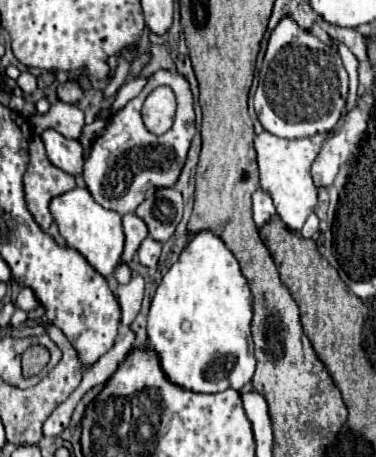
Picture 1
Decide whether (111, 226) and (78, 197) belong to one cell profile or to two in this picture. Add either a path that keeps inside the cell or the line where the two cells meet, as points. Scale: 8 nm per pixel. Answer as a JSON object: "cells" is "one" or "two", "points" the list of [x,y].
{"cells":"one","points":[[87,217]]}

